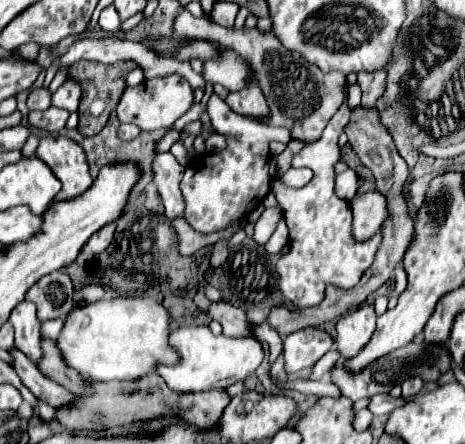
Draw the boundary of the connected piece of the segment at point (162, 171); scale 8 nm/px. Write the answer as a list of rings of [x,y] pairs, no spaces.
[[[155,152],[153,178],[155,178],[157,190],[161,194],[167,218],[183,216],[183,198],[181,198],[181,190],[179,190],[183,170],[185,168],[177,162],[177,158],[171,152]]]

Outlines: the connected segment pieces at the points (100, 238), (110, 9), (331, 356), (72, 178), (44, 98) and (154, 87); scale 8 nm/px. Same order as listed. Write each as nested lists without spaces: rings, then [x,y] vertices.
[[[111,222],[111,224],[105,224],[105,228],[97,230],[97,232],[89,238],[89,242],[87,242],[89,250],[95,252],[95,254],[101,254],[101,252],[107,250],[107,246],[111,244],[113,234],[115,234],[115,224],[113,224],[113,222]]]
[[[109,4],[107,8],[103,8],[103,10],[101,10],[99,26],[101,26],[101,30],[105,30],[105,32],[115,32],[115,30],[121,26],[119,16],[117,16],[117,10],[115,10],[115,6],[113,6],[113,4]]]
[[[335,348],[333,350],[329,350],[315,366],[313,366],[313,372],[311,372],[311,376],[309,376],[309,380],[319,380],[325,372],[329,372],[337,362],[339,362],[339,358],[341,358],[341,354],[337,354],[335,352]]]
[[[45,136],[45,138],[41,138],[41,142],[35,150],[35,156],[41,158],[49,168],[53,168],[53,174],[63,184],[61,192],[55,196],[53,202],[71,200],[71,198],[79,196],[91,188],[93,178],[89,174],[87,154],[69,136]]]
[[[45,86],[33,88],[27,96],[27,108],[29,110],[47,110],[51,106],[51,90]]]
[[[171,74],[165,78],[143,80],[139,86],[127,88],[119,100],[117,116],[121,122],[131,122],[131,124],[137,124],[143,132],[151,132],[151,130],[165,130],[179,116],[183,116],[191,106],[193,106],[191,84],[179,74]]]

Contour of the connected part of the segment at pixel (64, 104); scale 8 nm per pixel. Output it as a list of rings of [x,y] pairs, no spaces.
[[[67,78],[57,88],[57,92],[53,94],[53,106],[65,108],[69,112],[75,112],[77,110],[79,100],[81,100],[81,84],[77,80],[71,80],[71,78]]]

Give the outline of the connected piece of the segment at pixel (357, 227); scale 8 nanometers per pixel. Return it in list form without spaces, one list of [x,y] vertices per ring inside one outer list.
[[[372,191],[360,196],[356,194],[350,203],[353,213],[353,236],[359,242],[368,240],[388,217],[386,198]]]

